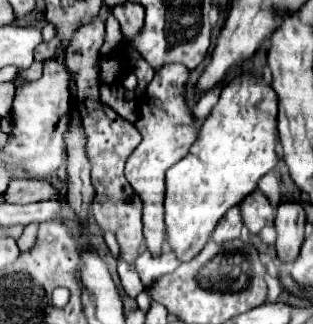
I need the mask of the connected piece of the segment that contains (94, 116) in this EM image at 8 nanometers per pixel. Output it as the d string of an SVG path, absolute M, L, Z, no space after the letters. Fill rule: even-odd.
M97 16L93 20L79 24L77 32L73 32L73 40L65 50L65 66L77 74L77 110L81 114L81 126L85 128L87 144L85 152L91 162L91 184L95 188L95 198L91 204L91 214L101 230L113 232L121 246L121 258L129 264L135 262L139 254L139 246L143 242L143 224L141 224L141 198L133 192L129 182L123 176L125 160L141 142L141 134L137 128L121 118L113 108L101 104L99 100L99 70L95 70L99 48L105 36L105 22Z

